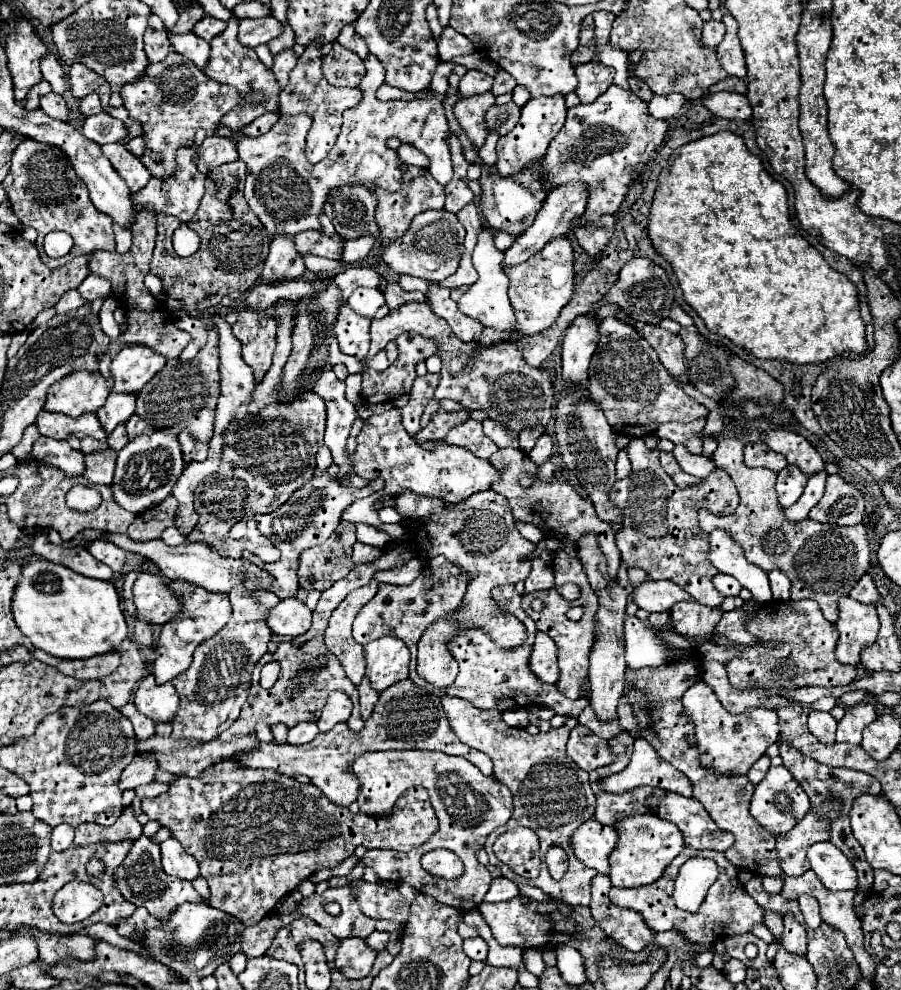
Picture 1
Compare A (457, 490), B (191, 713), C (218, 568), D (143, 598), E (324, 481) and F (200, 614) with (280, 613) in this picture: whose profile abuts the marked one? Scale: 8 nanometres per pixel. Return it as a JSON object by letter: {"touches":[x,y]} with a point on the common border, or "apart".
{"A":"apart","B":{"touches":[267,614]},"C":"apart","D":"apart","E":{"touches":[287,597]},"F":"apart"}

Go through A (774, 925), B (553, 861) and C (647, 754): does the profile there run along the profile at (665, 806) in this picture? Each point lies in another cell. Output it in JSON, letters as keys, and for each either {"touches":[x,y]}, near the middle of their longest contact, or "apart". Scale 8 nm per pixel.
{"A":"apart","B":"apart","C":{"touches":[678,794]}}

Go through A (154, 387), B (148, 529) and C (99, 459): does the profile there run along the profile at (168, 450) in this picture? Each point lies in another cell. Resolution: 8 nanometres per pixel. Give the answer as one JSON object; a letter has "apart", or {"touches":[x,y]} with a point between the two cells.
{"A":{"touches":[166,431]},"B":{"touches":[157,504]},"C":{"touches":[114,468]}}

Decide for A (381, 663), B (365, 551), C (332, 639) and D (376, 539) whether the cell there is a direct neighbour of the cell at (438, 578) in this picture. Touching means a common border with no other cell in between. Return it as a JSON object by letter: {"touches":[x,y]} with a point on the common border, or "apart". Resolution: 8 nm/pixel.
{"A":{"touches":[398,640]},"B":"apart","C":{"touches":[357,616]},"D":"apart"}

